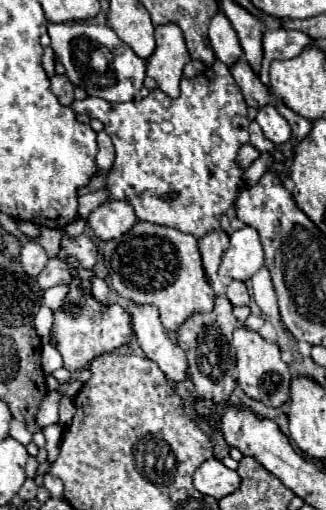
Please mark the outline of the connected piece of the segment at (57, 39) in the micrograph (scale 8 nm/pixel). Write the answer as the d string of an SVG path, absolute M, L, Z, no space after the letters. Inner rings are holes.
M50 22L48 36L52 38L52 48L54 48L56 56L60 58L60 62L66 68L66 76L70 78L70 82L74 86L80 86L82 90L86 90L88 96L98 96L108 102L128 102L140 92L142 82L146 78L146 60L142 60L138 54L134 54L134 50L128 44L124 44L108 24L72 22L70 26L66 26L66 24Z

